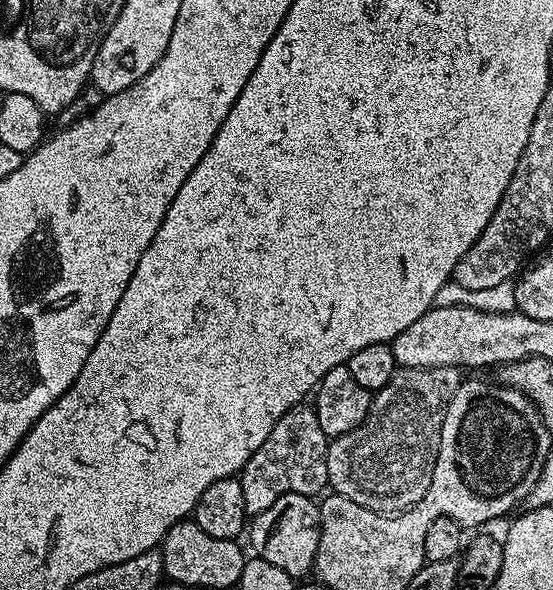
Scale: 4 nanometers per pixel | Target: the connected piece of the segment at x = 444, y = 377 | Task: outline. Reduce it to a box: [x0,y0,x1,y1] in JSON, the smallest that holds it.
[327,367,463,513]

